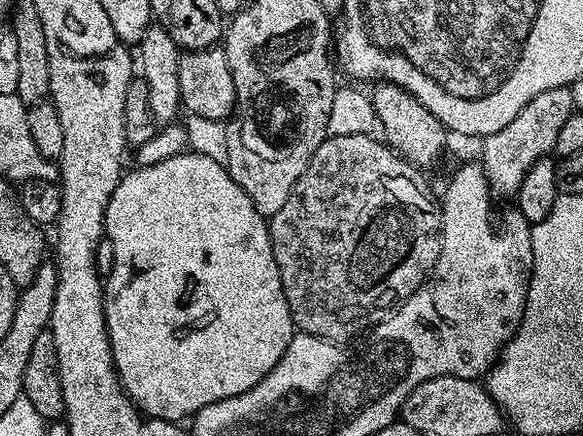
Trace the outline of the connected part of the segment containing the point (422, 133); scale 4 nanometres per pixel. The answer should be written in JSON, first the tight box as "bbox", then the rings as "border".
{"bbox":[369,80,449,167],"border":[[[386,80],[380,83],[375,91],[370,91],[369,97],[375,109],[375,121],[381,128],[383,125],[382,137],[387,145],[412,167],[433,165],[442,156],[449,139],[441,120],[437,120],[437,116],[433,116],[433,112],[429,112],[429,108],[425,108],[425,104],[421,104],[421,100],[404,86]]]}

